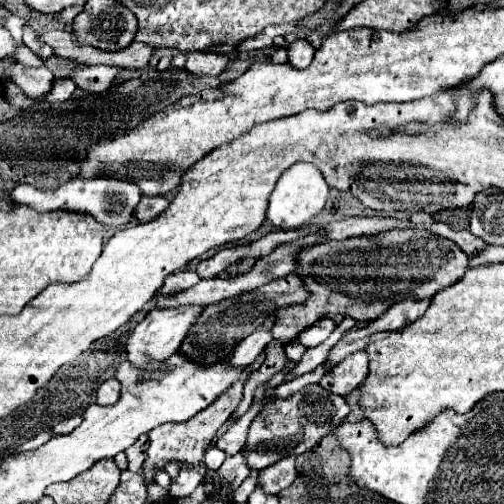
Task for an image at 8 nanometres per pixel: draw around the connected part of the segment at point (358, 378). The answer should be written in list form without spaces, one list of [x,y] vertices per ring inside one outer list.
[[[357,350],[353,354],[349,354],[345,360],[341,360],[337,366],[333,366],[323,378],[321,378],[321,386],[325,390],[331,390],[339,396],[347,396],[351,394],[357,386],[363,384],[365,376],[369,372],[369,360],[367,360],[367,352],[365,350]]]

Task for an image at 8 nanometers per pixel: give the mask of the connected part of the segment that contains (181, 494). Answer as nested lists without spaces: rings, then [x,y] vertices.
[[[179,470],[179,476],[171,482],[171,488],[169,488],[169,494],[173,498],[187,498],[195,492],[195,488],[203,482],[203,476],[197,472],[197,470]]]

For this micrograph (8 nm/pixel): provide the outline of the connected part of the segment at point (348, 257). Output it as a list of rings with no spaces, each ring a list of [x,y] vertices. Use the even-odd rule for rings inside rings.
[[[391,230],[375,236],[361,236],[361,238],[347,238],[341,242],[323,242],[319,246],[305,248],[299,254],[299,268],[297,272],[303,276],[305,284],[311,290],[311,296],[303,304],[295,304],[289,308],[281,308],[275,312],[277,322],[273,326],[273,340],[281,340],[283,344],[289,344],[295,340],[305,328],[309,328],[313,322],[317,322],[323,316],[333,314],[349,314],[355,320],[375,320],[383,312],[389,310],[399,300],[423,300],[433,298],[435,292],[455,284],[463,274],[469,270],[469,256],[459,250],[451,240],[435,236],[431,232],[423,230]]]

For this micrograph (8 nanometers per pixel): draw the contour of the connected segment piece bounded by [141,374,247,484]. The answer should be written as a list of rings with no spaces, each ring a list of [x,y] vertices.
[[[247,374],[235,382],[221,398],[217,398],[211,406],[207,406],[207,410],[203,410],[197,413],[195,418],[183,422],[183,424],[163,424],[153,428],[149,432],[149,448],[147,448],[147,462],[143,462],[143,478],[145,482],[153,482],[155,480],[155,472],[165,468],[167,462],[171,460],[181,460],[181,462],[187,462],[191,466],[197,466],[201,462],[201,456],[205,454],[209,442],[211,442],[211,432],[215,432],[223,422],[229,420],[229,416],[233,414],[233,410],[239,406],[241,398],[243,398],[243,384],[247,380]]]

